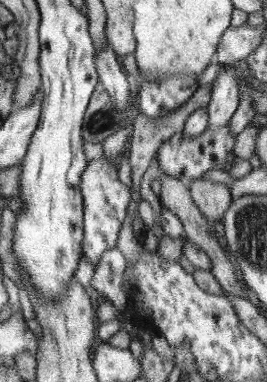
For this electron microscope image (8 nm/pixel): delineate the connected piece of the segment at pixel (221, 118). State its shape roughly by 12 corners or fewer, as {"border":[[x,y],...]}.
{"border":[[232,69],[213,82],[207,105],[210,130],[223,129],[239,102]]}

